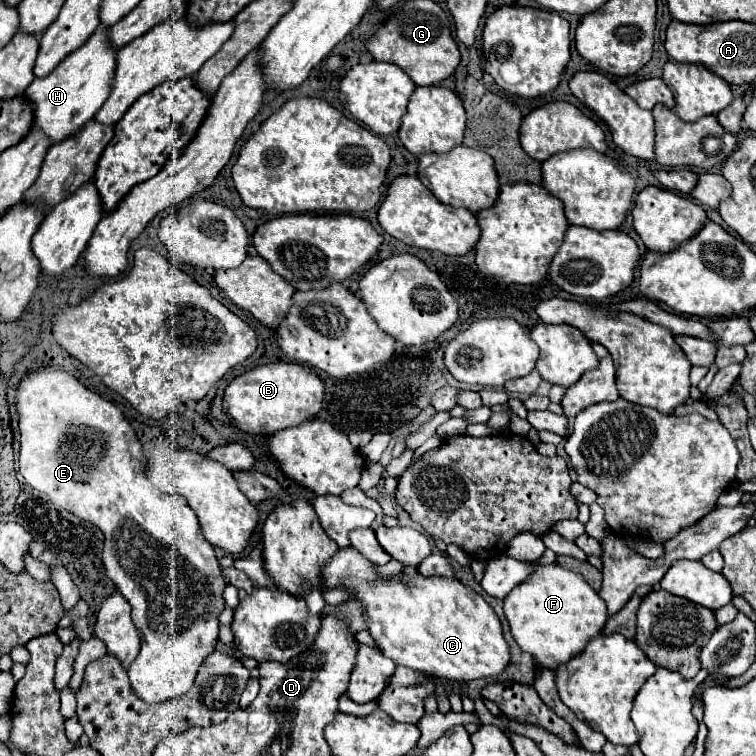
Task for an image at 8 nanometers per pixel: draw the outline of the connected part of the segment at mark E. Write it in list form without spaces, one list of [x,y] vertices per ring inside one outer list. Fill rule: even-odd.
[[[57,367],[29,373],[17,389],[17,411],[21,417],[19,473],[25,483],[105,533],[105,573],[133,607],[133,623],[141,637],[141,651],[127,669],[133,693],[145,703],[163,703],[185,695],[193,687],[201,661],[215,651],[217,617],[225,609],[225,579],[213,547],[199,533],[201,527],[193,509],[187,507],[183,497],[153,489],[145,475],[147,459],[141,443],[121,409],[85,389],[73,375]]]

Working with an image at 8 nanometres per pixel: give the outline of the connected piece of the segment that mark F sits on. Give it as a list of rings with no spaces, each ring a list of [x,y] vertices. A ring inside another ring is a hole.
[[[557,563],[539,565],[503,599],[503,611],[517,645],[547,669],[555,669],[579,655],[585,645],[603,631],[609,617],[605,601],[587,581]]]

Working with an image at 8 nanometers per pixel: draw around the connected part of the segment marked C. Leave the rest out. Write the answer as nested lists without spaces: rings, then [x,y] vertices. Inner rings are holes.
[[[353,547],[339,549],[333,561],[323,569],[323,585],[325,587],[339,587],[345,585],[355,599],[361,599],[365,605],[367,615],[367,629],[371,631],[373,639],[381,653],[395,661],[395,665],[405,665],[417,673],[427,677],[441,677],[451,681],[471,681],[471,679],[485,679],[499,675],[511,661],[509,645],[503,637],[501,621],[495,611],[485,603],[485,599],[463,585],[459,579],[443,579],[443,577],[423,577],[417,573],[417,581],[411,585],[399,579],[383,579],[375,573],[375,567],[367,565],[365,557],[357,553]]]

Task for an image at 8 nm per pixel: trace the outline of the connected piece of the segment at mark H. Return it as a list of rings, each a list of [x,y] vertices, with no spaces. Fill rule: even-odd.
[[[99,25],[99,29],[87,39],[83,47],[71,53],[45,79],[33,79],[33,83],[25,89],[27,101],[33,103],[33,127],[41,129],[51,143],[75,137],[109,97],[117,51],[109,47],[105,33],[107,27]]]

